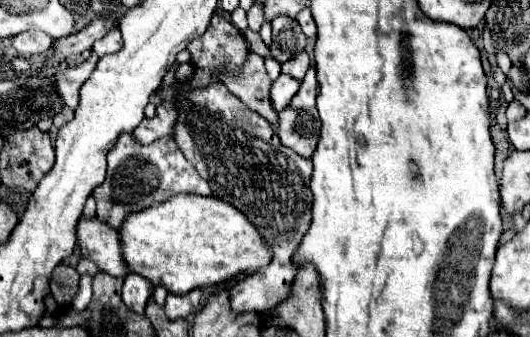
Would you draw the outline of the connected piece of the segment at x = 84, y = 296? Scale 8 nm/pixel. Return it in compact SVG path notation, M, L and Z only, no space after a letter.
M83 275L79 280L78 291L72 299L71 305L76 311L85 310L92 299L92 276Z

